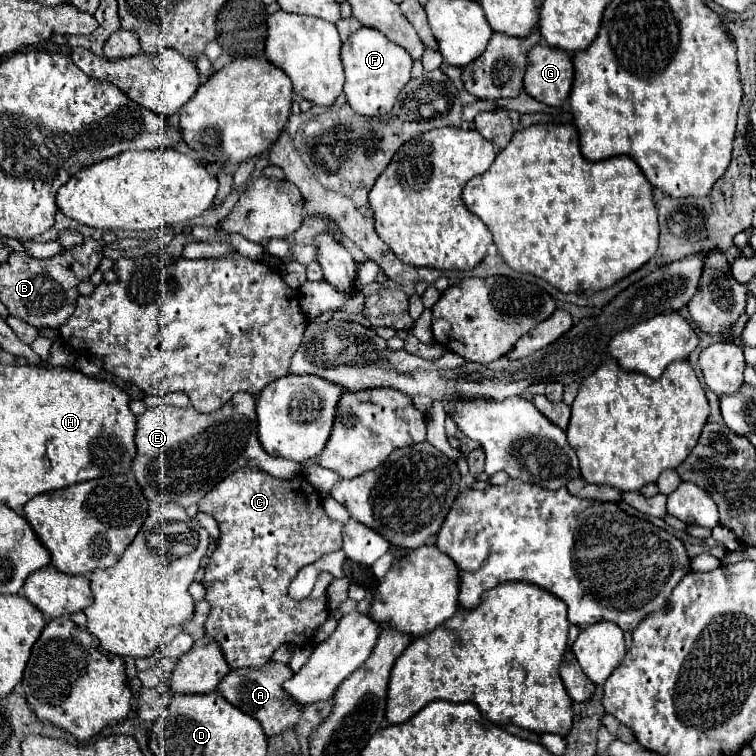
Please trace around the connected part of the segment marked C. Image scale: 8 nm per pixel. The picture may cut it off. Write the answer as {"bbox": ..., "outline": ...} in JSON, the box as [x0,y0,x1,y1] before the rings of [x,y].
{"bbox":[198,468,342,668],"outline":[[[242,468],[216,484],[198,502],[198,508],[200,512],[210,514],[218,522],[220,530],[216,550],[208,558],[202,580],[202,586],[206,588],[206,600],[210,604],[210,614],[204,622],[204,630],[220,644],[230,668],[258,668],[270,662],[272,652],[282,644],[312,642],[314,632],[328,620],[330,614],[326,606],[326,588],[334,576],[330,572],[322,572],[312,594],[300,602],[288,596],[288,584],[292,578],[296,578],[300,568],[342,548],[342,524],[328,518],[318,492],[302,476],[294,480],[278,480],[266,472],[258,472],[256,468]]]}

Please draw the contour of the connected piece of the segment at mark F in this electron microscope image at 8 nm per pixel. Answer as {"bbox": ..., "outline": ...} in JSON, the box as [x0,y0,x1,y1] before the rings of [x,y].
{"bbox":[342,28,412,116],"outline":[[[360,28],[342,44],[342,64],[346,72],[344,94],[352,110],[362,116],[388,114],[394,108],[402,88],[408,84],[412,70],[410,54],[374,28]]]}

